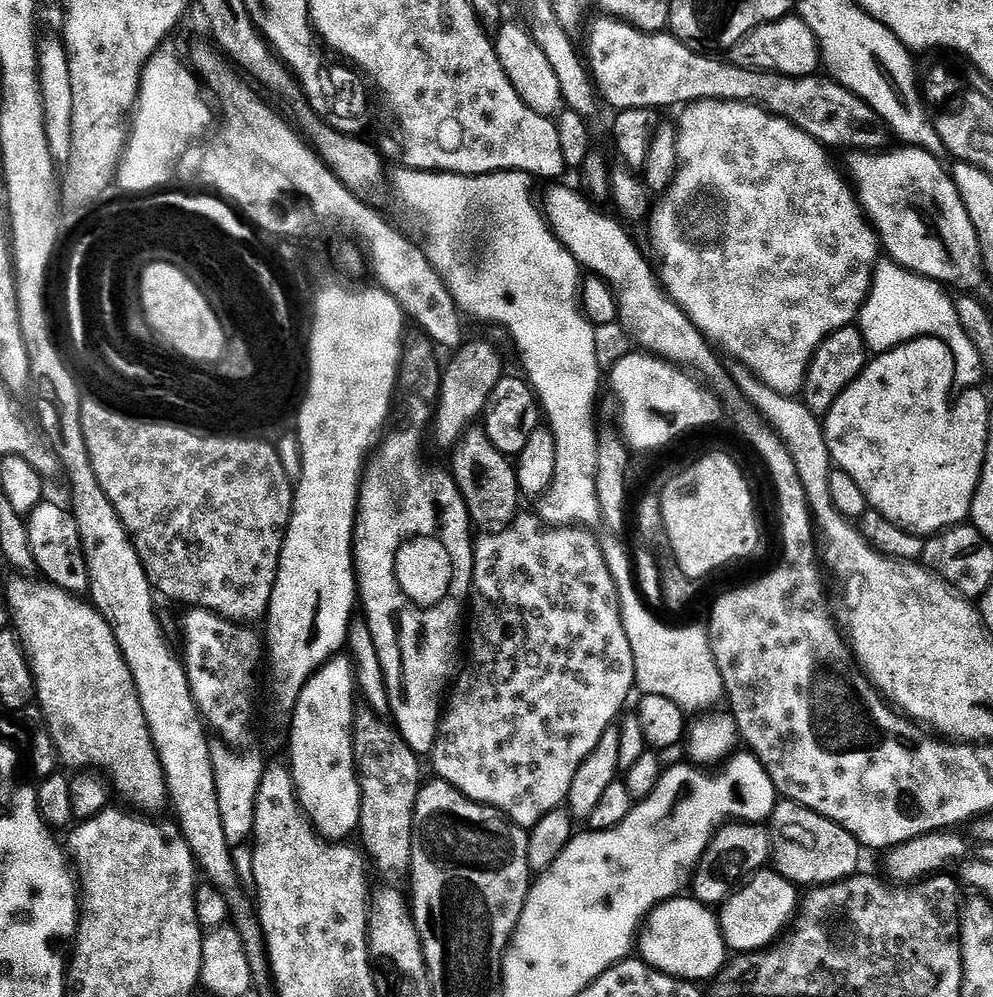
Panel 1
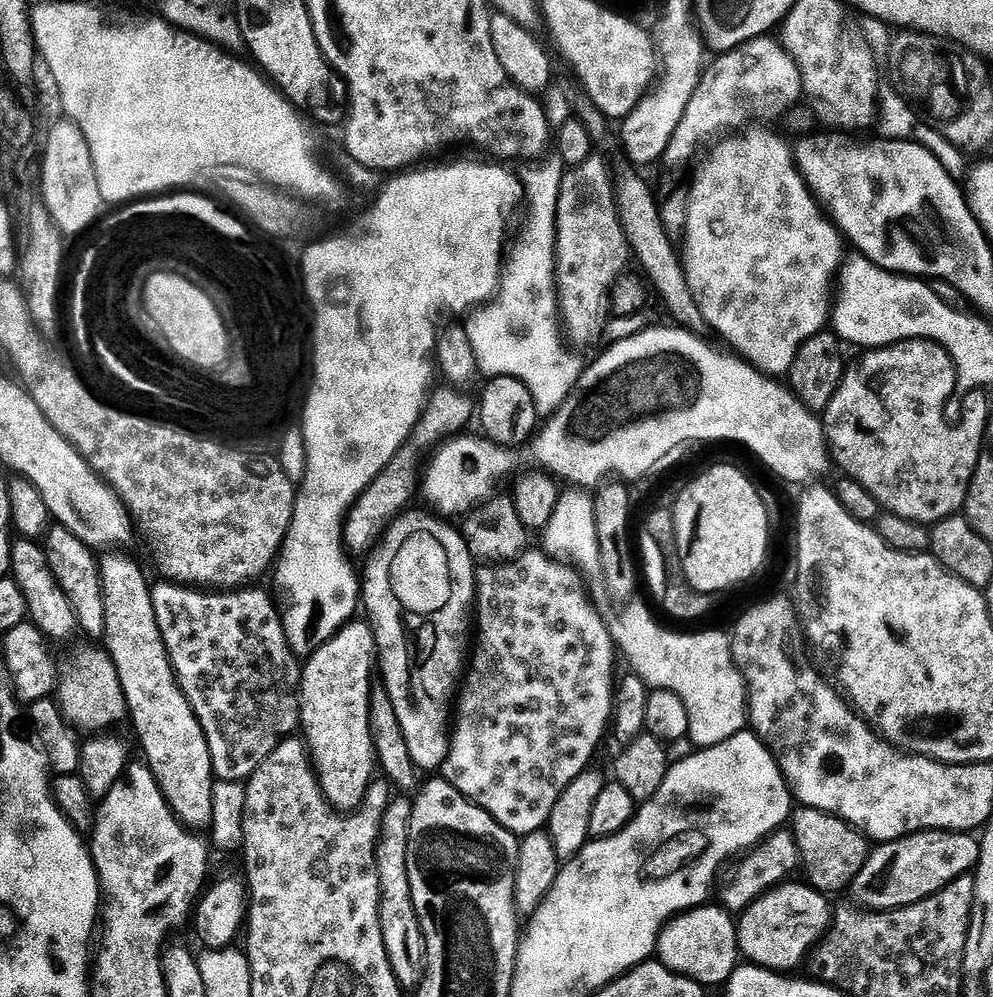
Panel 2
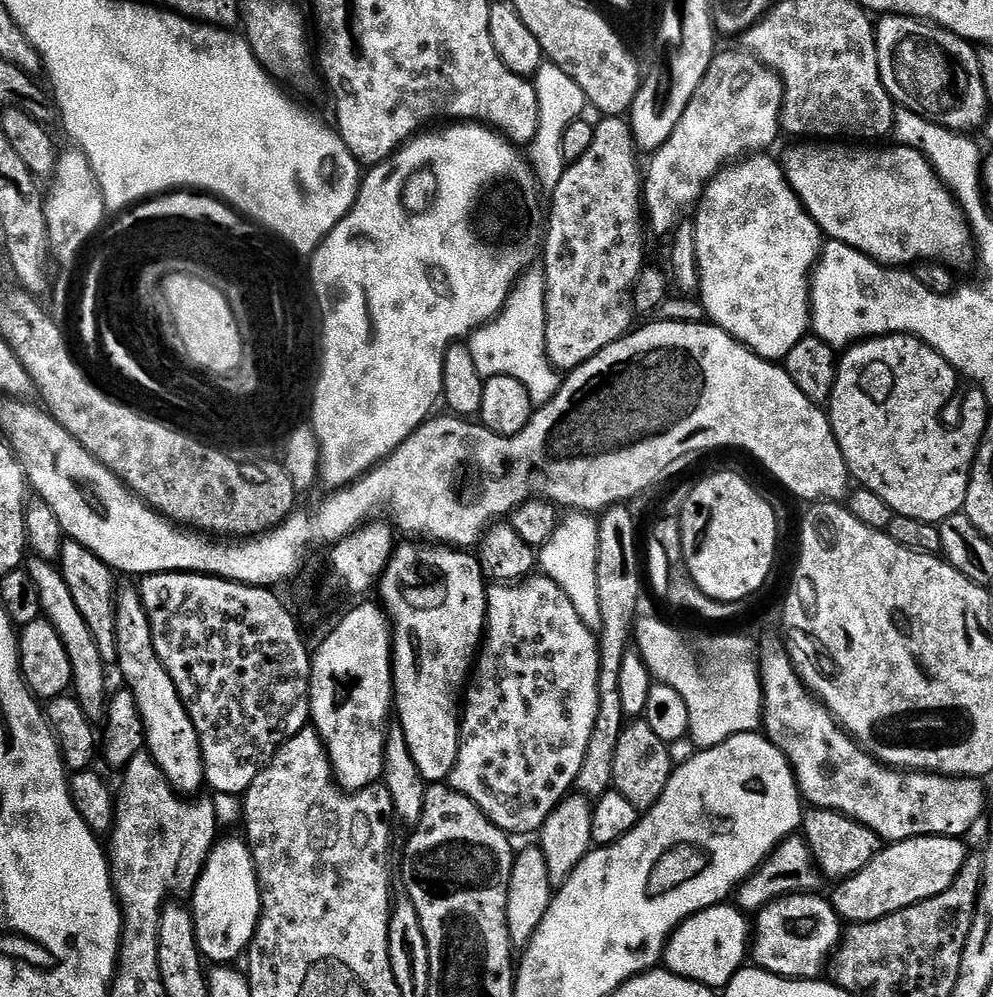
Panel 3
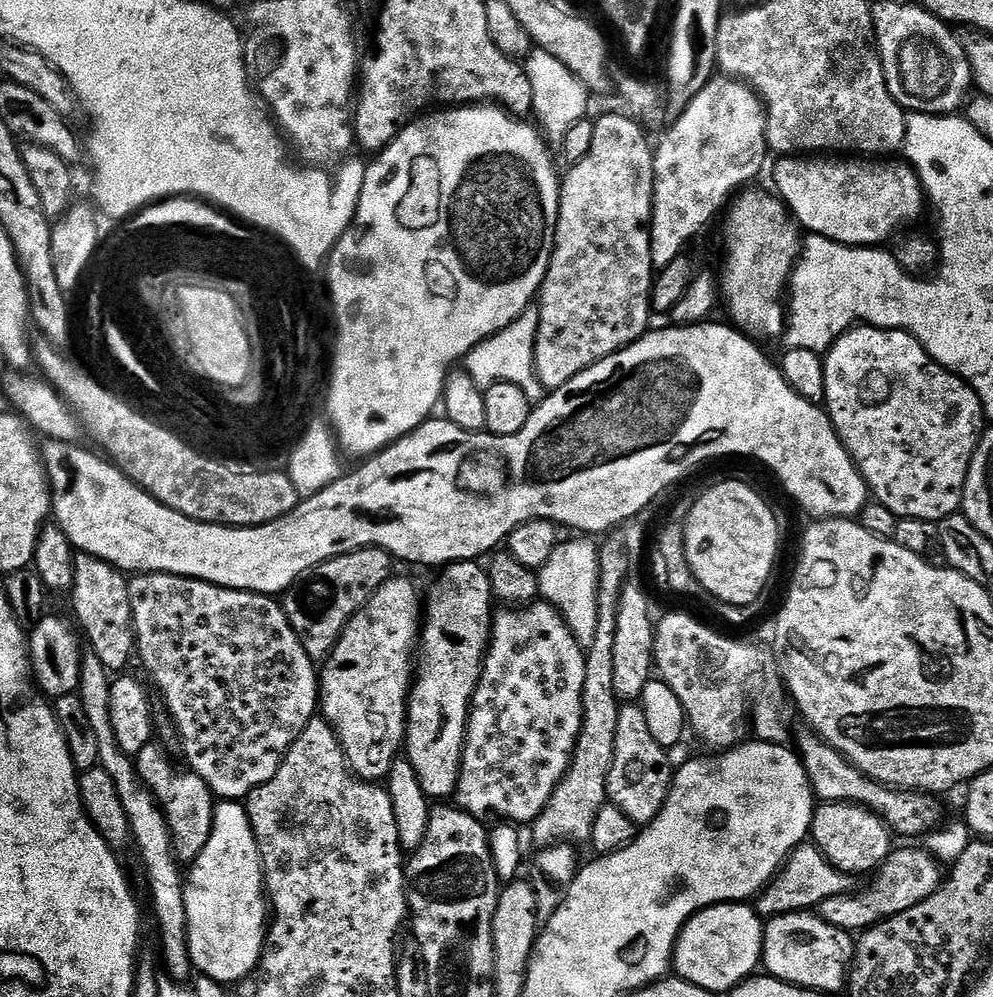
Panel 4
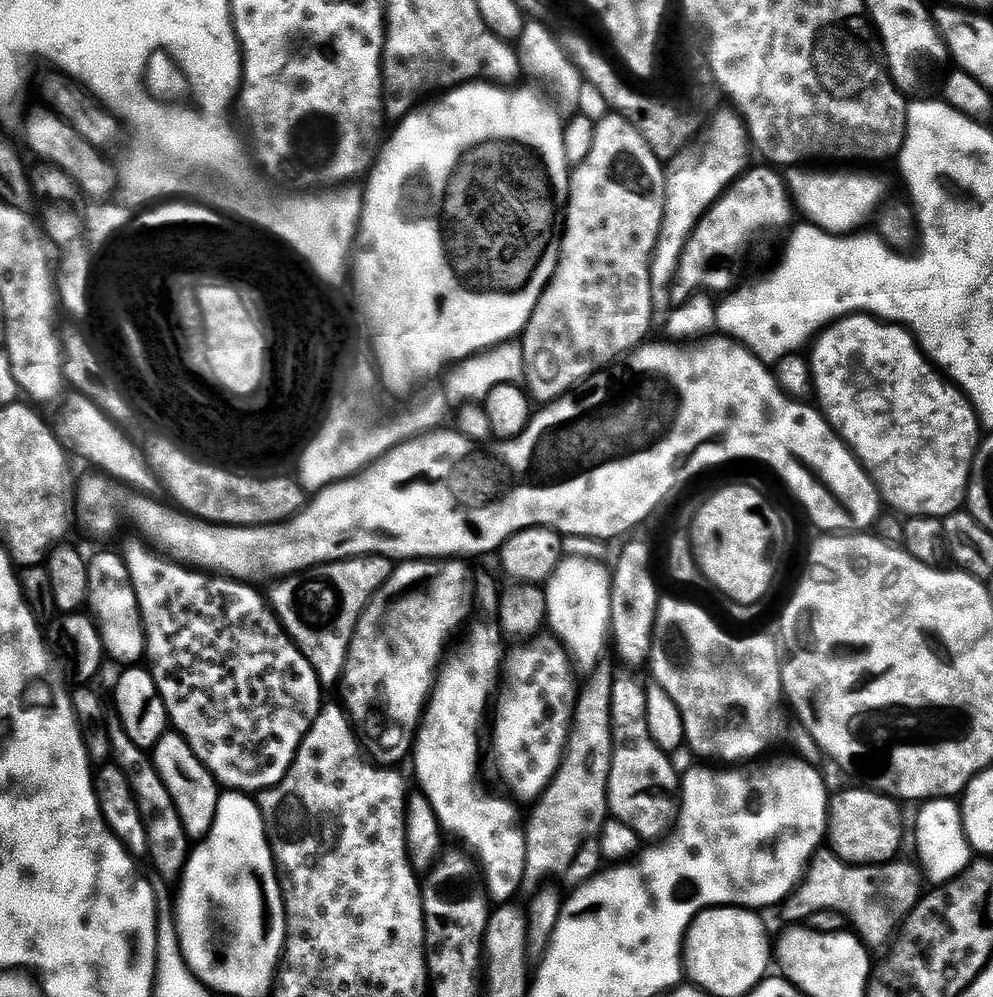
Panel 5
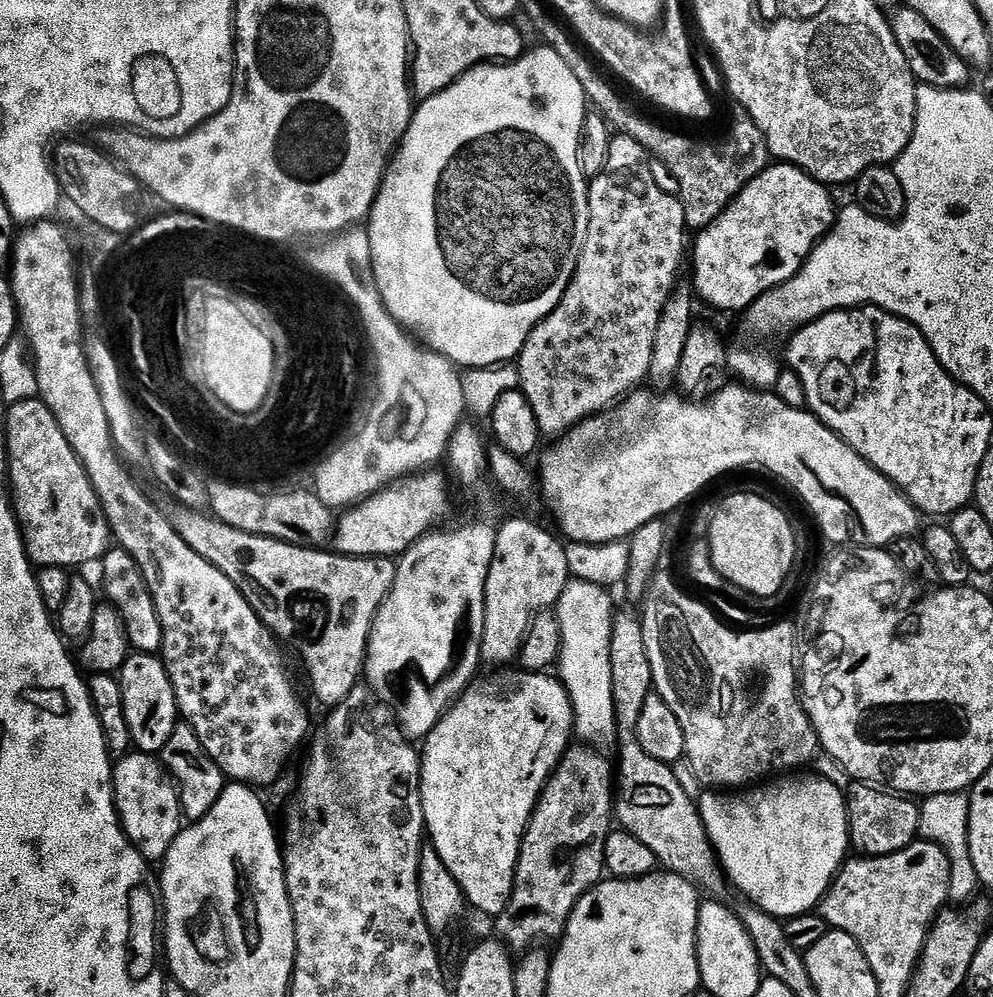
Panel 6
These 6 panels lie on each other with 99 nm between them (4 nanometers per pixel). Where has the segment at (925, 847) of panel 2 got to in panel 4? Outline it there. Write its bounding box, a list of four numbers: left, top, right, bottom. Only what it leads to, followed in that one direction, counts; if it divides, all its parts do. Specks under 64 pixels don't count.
[818,848,942,932]

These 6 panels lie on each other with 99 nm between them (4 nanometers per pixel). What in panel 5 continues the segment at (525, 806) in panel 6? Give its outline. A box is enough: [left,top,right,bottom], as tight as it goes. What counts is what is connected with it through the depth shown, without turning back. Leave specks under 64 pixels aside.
[414,576,526,902]

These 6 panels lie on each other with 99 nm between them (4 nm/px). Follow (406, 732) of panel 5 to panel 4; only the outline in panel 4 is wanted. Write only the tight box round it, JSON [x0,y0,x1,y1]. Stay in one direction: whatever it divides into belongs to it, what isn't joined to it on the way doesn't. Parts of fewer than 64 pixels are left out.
[318,574,422,782]

